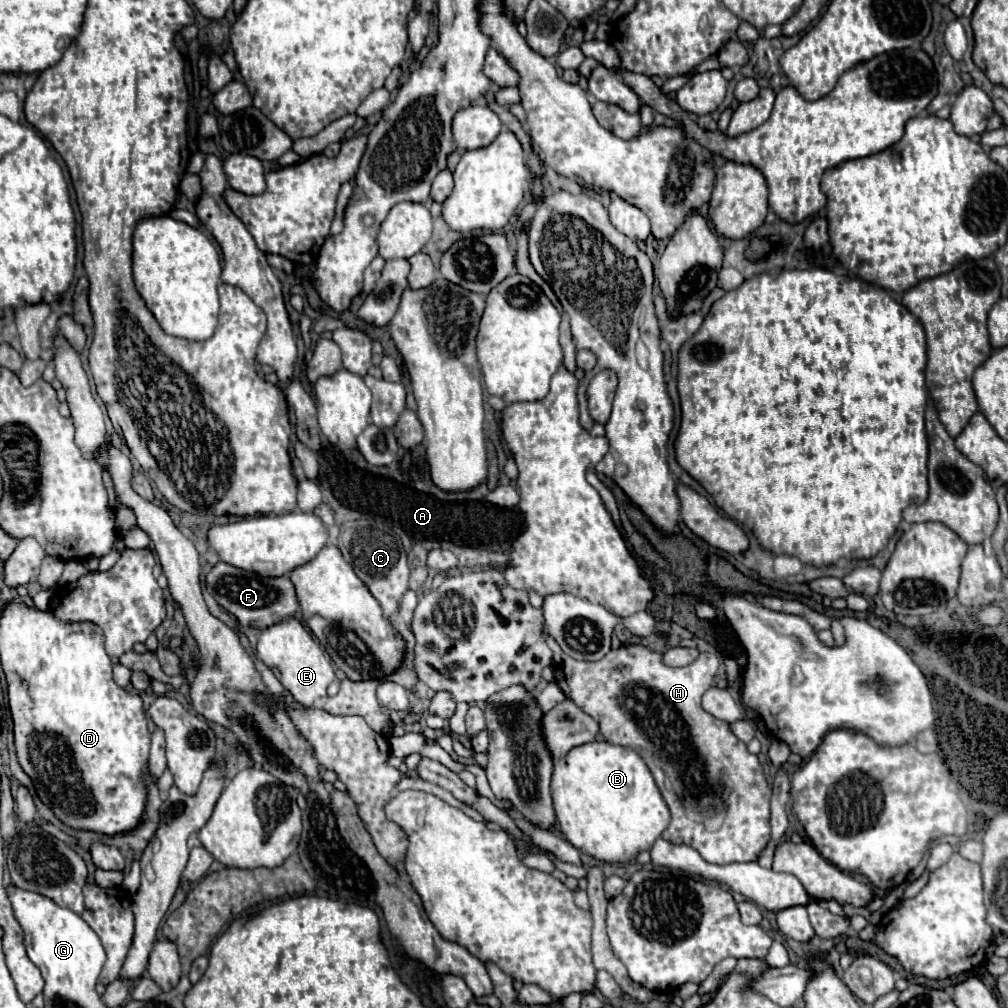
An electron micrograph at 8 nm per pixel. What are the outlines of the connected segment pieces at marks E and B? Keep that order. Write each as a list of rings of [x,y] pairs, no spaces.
[[[296,618],[282,620],[266,628],[256,646],[256,658],[262,660],[274,676],[282,682],[284,690],[302,706],[310,708],[316,698],[326,696],[328,684],[334,680],[334,664],[328,652],[312,638],[312,634]]]
[[[594,740],[572,748],[564,758],[556,760],[551,778],[551,797],[560,830],[570,844],[580,852],[590,854],[602,862],[630,862],[642,850],[650,850],[662,830],[669,825],[671,816],[654,778],[642,756],[630,748],[614,746],[606,740]]]

